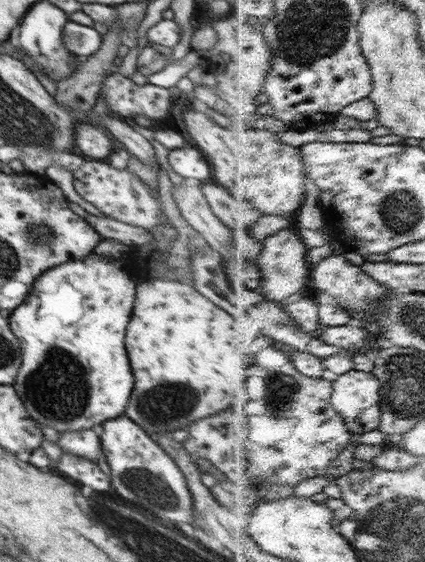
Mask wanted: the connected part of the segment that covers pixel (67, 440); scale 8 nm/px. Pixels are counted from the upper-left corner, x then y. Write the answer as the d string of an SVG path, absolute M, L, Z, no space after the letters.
M92 429L71 430L60 434L59 445L63 452L69 452L94 462L100 460L102 447L100 437Z

